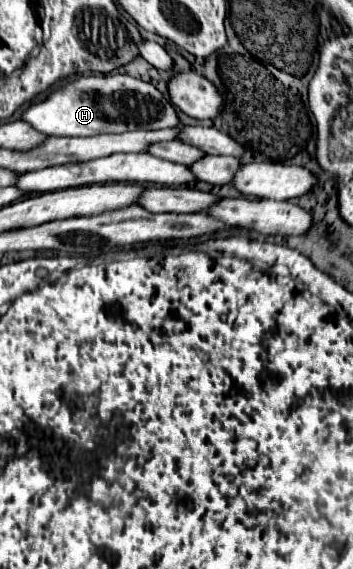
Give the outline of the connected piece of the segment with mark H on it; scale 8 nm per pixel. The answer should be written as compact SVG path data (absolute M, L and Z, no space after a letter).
M128 74L78 76L76 80L54 90L46 100L26 108L22 112L22 120L46 136L96 136L104 132L120 134L136 128L160 130L180 124L174 106L152 84Z

